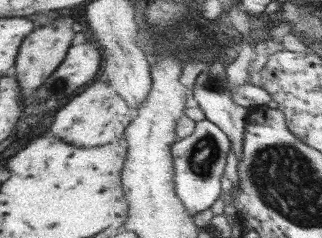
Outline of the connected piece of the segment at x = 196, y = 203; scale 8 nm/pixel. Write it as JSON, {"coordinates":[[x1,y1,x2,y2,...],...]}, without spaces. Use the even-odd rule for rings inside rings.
{"coordinates":[[205,118,197,121,195,133,173,143,175,192,179,194,185,208,191,212,191,216,195,216,195,214,199,214,203,210,209,210,219,200,219,196,223,194,221,180,223,180,225,174,229,150,209,150,209,146,203,146,203,144,213,144,213,148,215,148,217,144,232,144,232,142,220,126]]}

